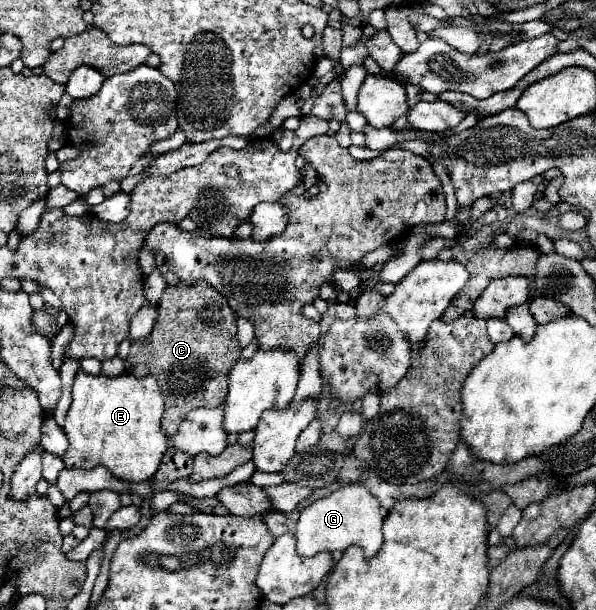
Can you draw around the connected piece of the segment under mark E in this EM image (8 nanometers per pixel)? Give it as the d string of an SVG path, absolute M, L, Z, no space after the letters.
M83 370L75 376L73 402L65 418L63 432L69 448L63 456L65 468L105 466L115 478L127 482L145 482L155 476L169 448L161 428L163 396L153 376L135 378L129 374L107 378L91 376Z

